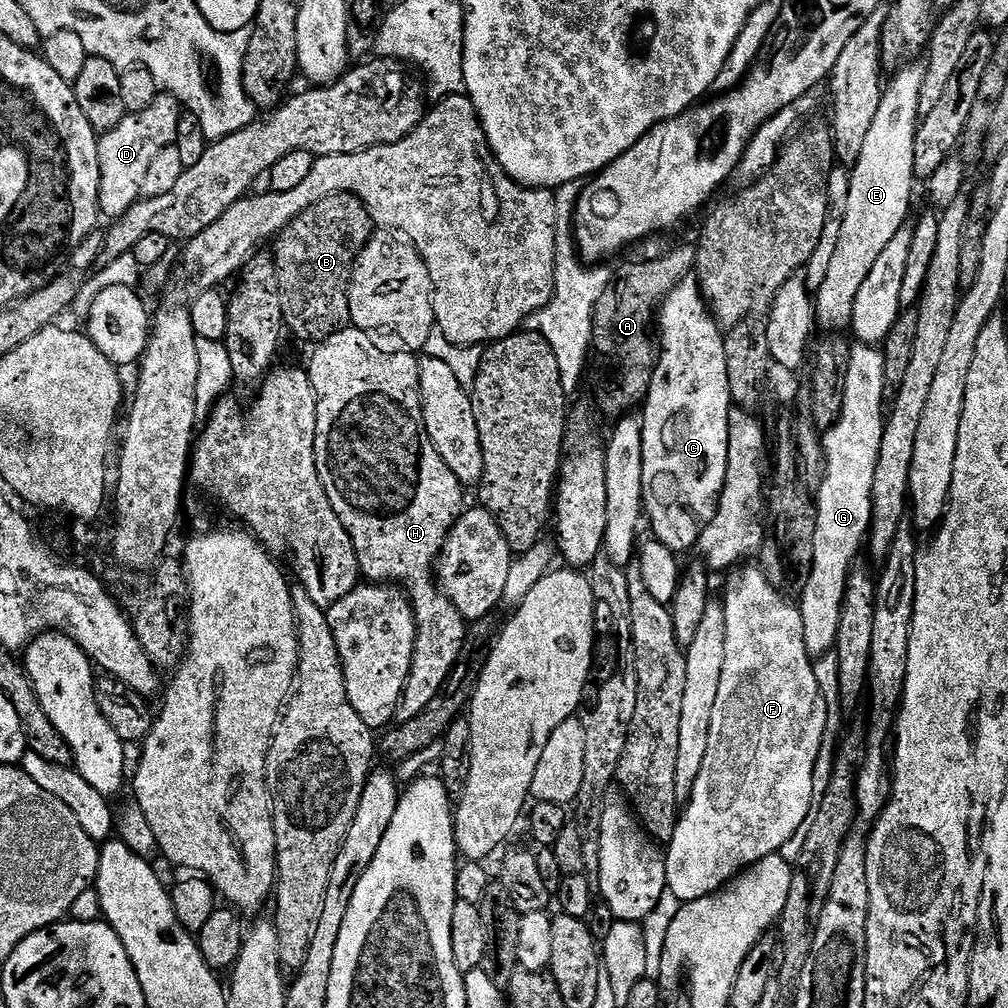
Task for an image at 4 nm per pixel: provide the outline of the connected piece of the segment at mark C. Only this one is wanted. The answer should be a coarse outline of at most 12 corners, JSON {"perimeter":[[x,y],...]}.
{"perimeter":[[689,274],[642,405],[651,535],[697,547],[726,482],[725,333]]}

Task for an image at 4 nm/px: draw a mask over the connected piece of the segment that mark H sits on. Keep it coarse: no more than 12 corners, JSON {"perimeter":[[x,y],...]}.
{"perimeter":[[349,326],[306,364],[318,478],[361,577],[403,588],[396,724],[468,624],[434,571],[465,511],[419,359]]}

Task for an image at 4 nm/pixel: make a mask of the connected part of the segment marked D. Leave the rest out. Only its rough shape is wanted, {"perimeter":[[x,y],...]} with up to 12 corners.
{"perimeter":[[167,94],[100,142],[100,211],[141,199],[150,162],[175,145],[182,106]]}

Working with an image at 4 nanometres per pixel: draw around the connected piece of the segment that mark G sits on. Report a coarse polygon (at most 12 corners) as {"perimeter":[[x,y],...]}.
{"perimeter":[[851,345],[822,436],[808,655],[836,646],[848,571],[872,524],[884,354]]}

